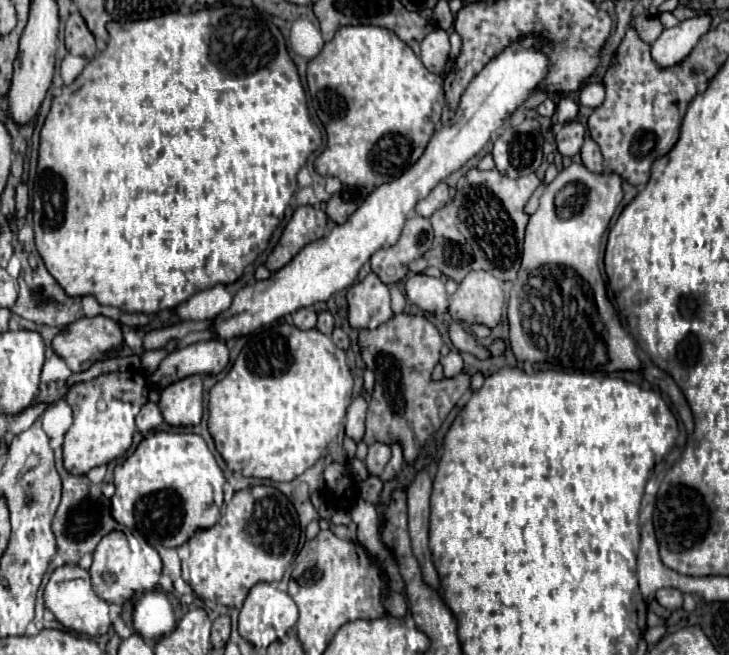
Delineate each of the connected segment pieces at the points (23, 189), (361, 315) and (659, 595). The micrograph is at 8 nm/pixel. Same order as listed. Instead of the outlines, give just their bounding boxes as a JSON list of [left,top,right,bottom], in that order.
[[16,182,28,220],[348,272,392,328],[656,588,682,610]]

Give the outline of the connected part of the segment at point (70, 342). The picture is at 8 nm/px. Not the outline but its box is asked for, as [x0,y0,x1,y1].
[52,316,122,372]

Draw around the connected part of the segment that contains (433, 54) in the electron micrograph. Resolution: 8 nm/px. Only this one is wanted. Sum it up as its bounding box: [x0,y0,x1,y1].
[420,28,450,74]

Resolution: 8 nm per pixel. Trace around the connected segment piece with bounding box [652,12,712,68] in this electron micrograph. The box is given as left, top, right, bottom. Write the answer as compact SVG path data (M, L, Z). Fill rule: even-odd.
M704 12L700 16L680 22L674 28L664 28L664 32L652 44L654 62L660 68L672 68L674 64L682 62L698 44L698 40L710 30L710 26L712 16Z

